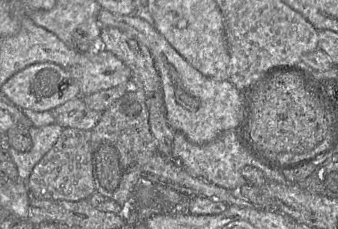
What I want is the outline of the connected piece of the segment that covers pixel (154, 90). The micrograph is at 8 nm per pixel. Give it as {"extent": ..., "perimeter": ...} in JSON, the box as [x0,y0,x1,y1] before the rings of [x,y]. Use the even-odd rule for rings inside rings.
{"extent":[100,27,161,98],"perimeter":[[[102,27],[100,39],[106,51],[114,54],[120,59],[131,71],[130,86],[140,90],[145,98],[154,96],[160,92],[161,81],[157,70],[154,67],[153,59],[149,50],[133,37],[114,27]]]}

